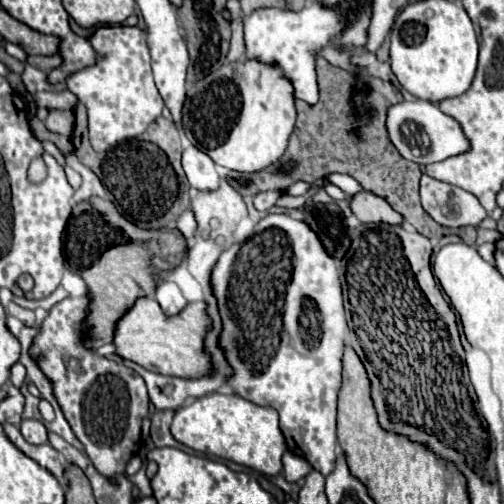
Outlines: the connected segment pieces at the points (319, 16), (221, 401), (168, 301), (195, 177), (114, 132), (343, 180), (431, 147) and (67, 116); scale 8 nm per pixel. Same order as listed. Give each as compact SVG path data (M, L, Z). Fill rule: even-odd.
M310 1L302 11L282 11L282 9L258 9L250 17L244 17L244 37L246 37L246 55L258 57L264 63L278 63L294 85L296 99L306 101L308 105L316 105L318 85L314 71L314 55L324 45L330 45L332 39L344 27L344 15L316 5Z
M212 393L200 397L194 405L180 407L170 425L172 437L182 445L252 467L264 475L278 475L282 471L282 453L286 451L284 435L278 427L278 413L272 407L254 405L238 395Z
M162 279L162 281L156 285L154 299L160 303L160 307L164 309L164 313L168 313L168 315L180 313L180 311L184 309L184 305L188 303L186 297L182 295L180 287L178 287L174 281L168 281L168 279Z
M190 145L182 153L182 167L192 187L204 191L204 189L216 189L220 185L220 175L216 171L216 163L198 147Z
M102 25L90 35L96 63L68 77L68 89L86 105L90 143L96 151L108 151L120 141L134 139L160 117L164 101L154 85L146 29L138 25Z
M332 173L332 175L326 175L324 179L328 183L332 183L332 185L336 185L336 187L340 187L348 197L352 197L352 193L362 191L360 183L356 179L352 179L352 177L348 177L348 175L336 175L336 173Z
M422 99L402 101L398 105L392 105L392 109L388 111L388 133L390 133L392 143L400 151L400 155L408 161L422 165L422 167L428 165L428 163L438 163L438 161L444 161L448 157L468 153L472 149L472 145L470 145L468 137L464 135L460 123L454 117L442 113L436 103L422 101ZM402 125L418 125L420 135L416 135L416 139L410 143L402 133Z
M50 109L46 117L46 127L54 133L60 135L72 135L74 129L74 113L72 111L60 111L60 109Z

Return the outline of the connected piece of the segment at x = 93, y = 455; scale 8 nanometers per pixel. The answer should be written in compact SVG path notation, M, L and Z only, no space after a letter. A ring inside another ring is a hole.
M88 297L64 299L50 309L40 335L34 339L30 353L40 357L40 367L52 379L54 395L68 419L74 435L84 445L94 467L104 477L124 473L126 463L138 451L142 421L150 415L148 393L144 379L106 357L100 357L80 345L82 333L78 331L88 313Z

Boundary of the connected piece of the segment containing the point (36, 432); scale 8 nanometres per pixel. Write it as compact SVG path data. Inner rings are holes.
M26 419L22 421L22 427L20 427L24 439L32 445L42 445L42 443L48 443L48 431L44 427L42 421L36 421L36 419Z

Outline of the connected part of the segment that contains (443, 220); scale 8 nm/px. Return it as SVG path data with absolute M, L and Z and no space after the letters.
M422 175L420 197L426 213L446 227L478 227L480 221L488 215L472 193L450 183L436 181L428 175Z

